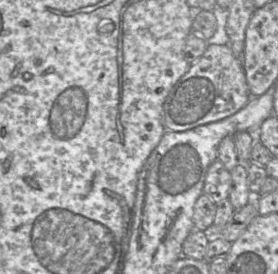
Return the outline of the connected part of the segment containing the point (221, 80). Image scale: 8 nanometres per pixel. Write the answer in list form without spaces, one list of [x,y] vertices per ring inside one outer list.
[[[208,44],[204,54],[191,66],[169,91],[163,105],[163,124],[166,131],[182,132],[230,117],[251,99],[242,61],[236,58],[229,45]]]

